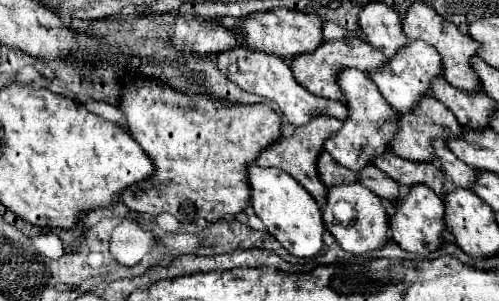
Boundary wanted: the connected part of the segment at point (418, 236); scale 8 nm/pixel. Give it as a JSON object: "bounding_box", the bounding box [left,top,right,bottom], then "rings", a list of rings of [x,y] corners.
{"bounding_box":[390,184,444,256],"rings":[[[426,184],[408,186],[406,196],[396,198],[394,202],[390,202],[390,206],[392,206],[390,236],[402,250],[408,250],[408,252],[414,252],[414,254],[422,256],[422,254],[438,248],[444,242],[444,238],[442,238],[442,232],[444,232],[444,204],[442,204],[442,198],[438,198],[432,188],[428,188]]]}

